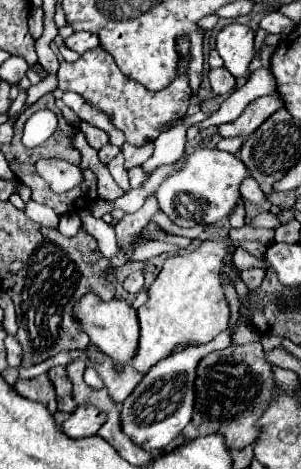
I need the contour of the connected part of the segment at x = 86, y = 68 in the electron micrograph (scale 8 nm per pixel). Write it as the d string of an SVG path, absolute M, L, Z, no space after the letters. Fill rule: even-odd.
M97 47L85 51L75 63L61 61L61 67L57 71L57 89L79 93L87 103L95 105L111 117L111 123L125 133L127 143L143 145L147 141L155 141L155 137L159 137L159 133L163 131L165 123L185 117L191 97L185 63L187 61L183 61L179 75L163 91L147 91L147 87L143 87L141 83L135 83L129 77L125 77L121 69L115 65L113 57L107 51L101 51L101 47Z

